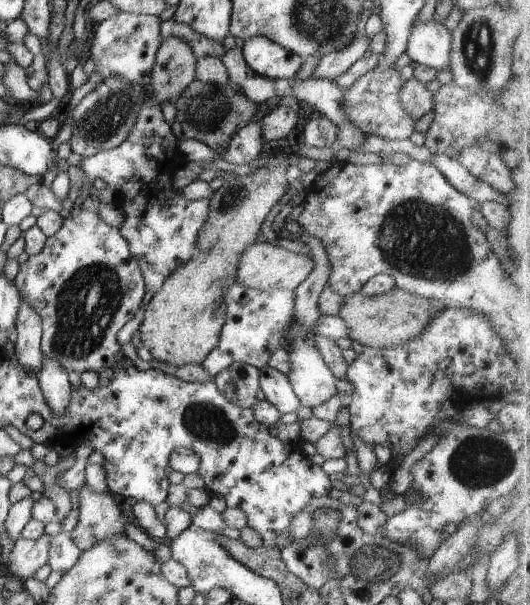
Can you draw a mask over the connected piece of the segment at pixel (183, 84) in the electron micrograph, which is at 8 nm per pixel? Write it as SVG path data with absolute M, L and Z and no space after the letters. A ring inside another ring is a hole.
M179 36L165 38L158 47L156 60L151 73L151 85L155 99L162 105L167 100L175 100L182 91L197 78L195 75L195 64L197 58L190 45Z

